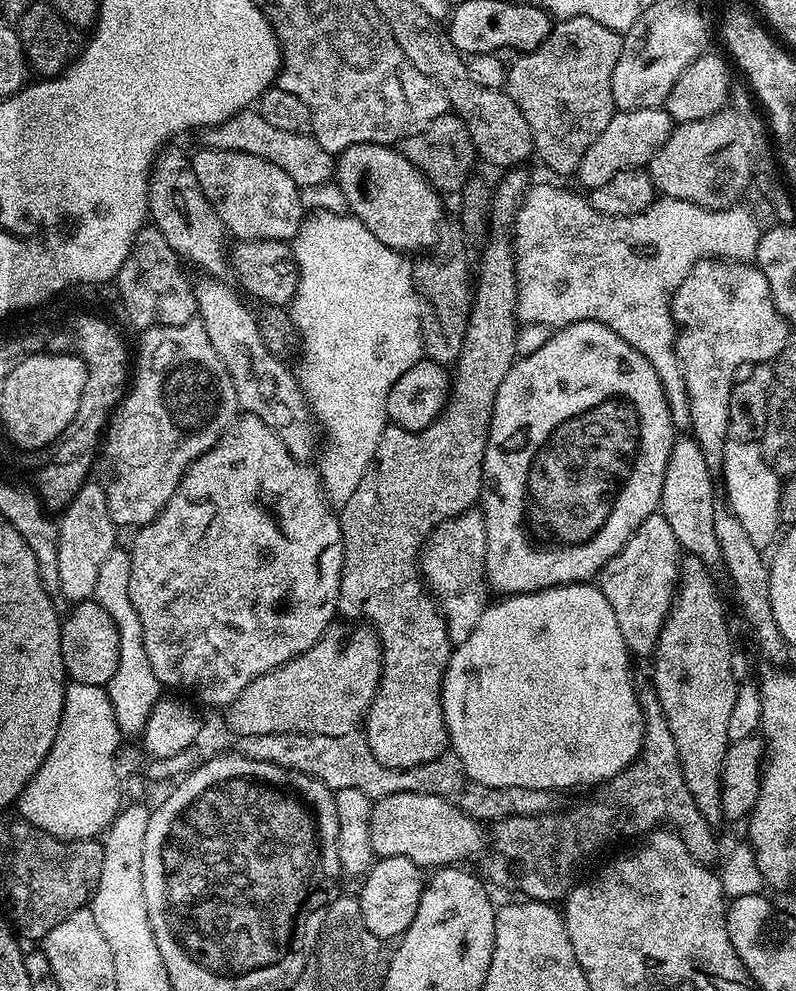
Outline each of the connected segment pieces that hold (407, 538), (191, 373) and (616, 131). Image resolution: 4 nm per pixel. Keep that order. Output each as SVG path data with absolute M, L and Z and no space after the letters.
M493 231L488 236L483 251L478 257L480 264L480 277L475 277L474 291L472 294L472 313L466 326L466 338L462 342L462 350L458 354L454 365L454 375L450 380L450 391L448 394L448 403L444 405L443 412L438 419L430 426L426 426L420 432L411 432L405 428L389 426L385 428L382 438L378 438L378 450L374 450L374 458L368 464L368 468L362 474L362 482L358 482L358 490L350 497L350 502L346 502L344 508L339 509L340 533L342 534L342 546L344 547L344 565L340 575L340 593L336 599L336 606L339 615L348 622L367 622L376 637L380 640L380 685L372 699L372 705L368 708L368 714L364 717L362 731L374 758L382 762L382 766L387 768L413 768L422 766L434 758L443 756L449 751L450 741L448 739L448 727L444 721L444 711L442 710L442 698L440 697L440 684L444 680L444 671L448 665L448 659L452 656L454 645L450 642L448 631L446 630L446 621L441 614L439 607L432 595L428 591L423 576L420 575L420 550L432 531L436 529L437 524L446 522L455 516L461 516L462 513L477 507L480 491L482 490L482 458L486 454L486 442L488 441L488 431L490 430L490 418L494 414L494 398L498 394L498 386L502 386L502 378L510 374L513 364L516 363L518 355L516 352L516 333L518 321L516 318L516 299L518 298L518 286L516 285L516 253L514 251L514 240L511 235L504 232Z
M200 319L182 326L146 328L141 336L144 337L140 340L140 353L134 356L136 377L130 380L124 399L108 421L98 452L98 482L106 494L110 518L117 526L150 523L164 509L166 502L170 502L188 467L224 437L241 411L234 394L234 382L218 354L214 354L214 346L210 346L206 326Z
M663 107L635 108L629 112L617 111L610 118L606 130L598 134L598 142L582 154L582 162L576 168L575 179L580 179L580 184L585 190L591 190L598 186L606 186L614 174L618 174L627 168L640 168L647 165L655 156L656 151L670 138L674 127L672 116Z

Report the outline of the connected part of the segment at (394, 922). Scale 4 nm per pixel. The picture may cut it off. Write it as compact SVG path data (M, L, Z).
M381 857L373 863L361 884L363 886L360 892L358 891L358 902L366 928L382 942L402 936L414 920L418 902L421 901L424 885L422 870L406 858Z

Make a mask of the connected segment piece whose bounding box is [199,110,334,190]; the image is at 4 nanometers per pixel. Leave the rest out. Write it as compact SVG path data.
M245 110L234 114L226 122L214 124L199 133L200 144L205 148L230 150L242 154L254 154L254 158L266 158L266 162L274 162L278 170L286 170L290 178L300 185L301 189L316 188L333 179L334 156L333 153L322 150L318 142L308 132L290 134L290 130L281 130L262 118L258 110Z

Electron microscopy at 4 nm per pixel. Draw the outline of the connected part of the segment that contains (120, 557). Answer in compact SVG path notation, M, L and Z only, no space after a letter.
M117 548L110 553L103 562L102 569L98 570L92 599L100 603L103 610L110 614L118 630L118 668L106 685L116 725L125 737L137 737L143 733L151 711L162 697L162 685L154 674L154 666L150 666L150 658L146 658L146 646L142 642L142 622L134 610L134 602L130 602L130 556L131 553L123 548Z

